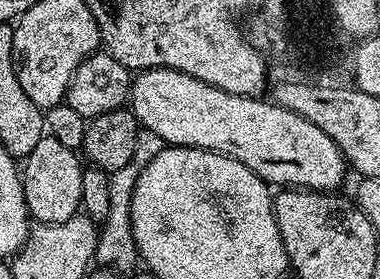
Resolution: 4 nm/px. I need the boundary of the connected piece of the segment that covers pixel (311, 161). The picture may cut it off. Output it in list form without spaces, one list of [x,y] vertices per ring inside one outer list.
[[[150,67],[132,78],[127,105],[137,116],[138,126],[155,132],[166,146],[206,149],[239,159],[243,167],[251,167],[255,175],[273,187],[336,190],[336,185],[345,177],[347,162],[335,142],[322,129],[315,127],[315,123],[287,111],[282,105],[274,105],[272,100],[261,100],[260,96],[231,95],[172,67]]]

